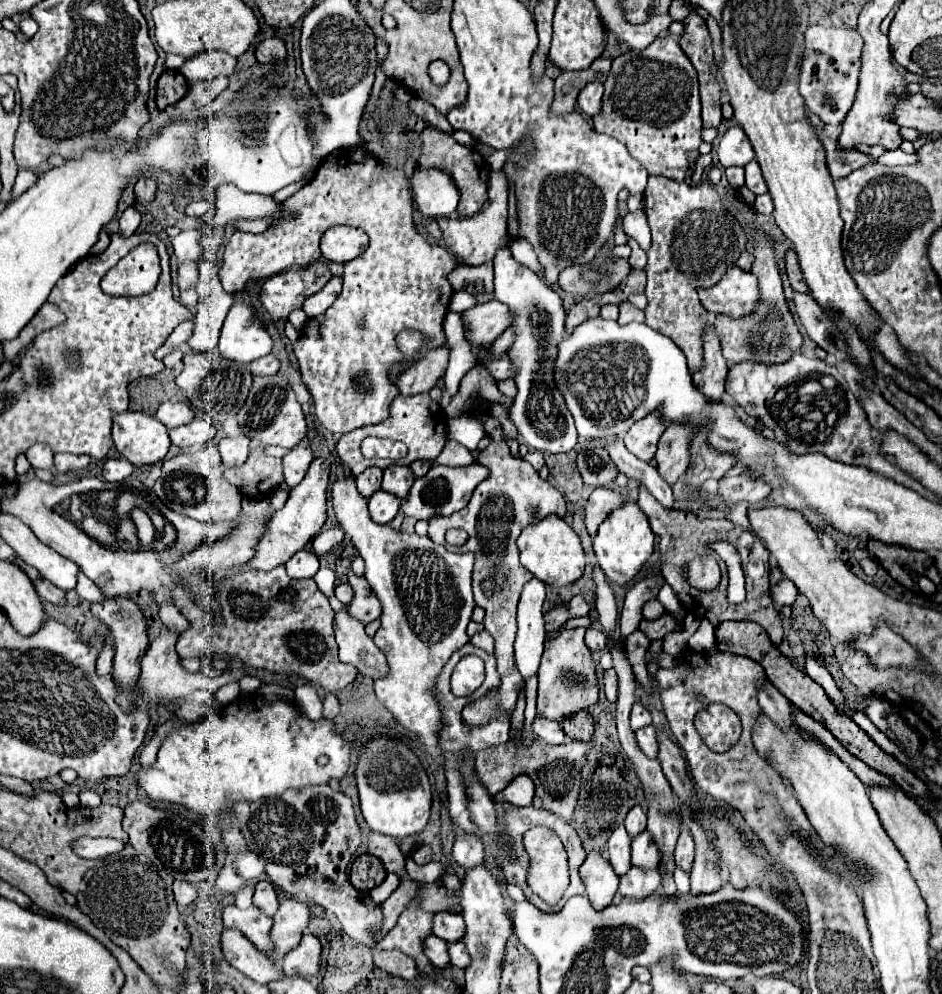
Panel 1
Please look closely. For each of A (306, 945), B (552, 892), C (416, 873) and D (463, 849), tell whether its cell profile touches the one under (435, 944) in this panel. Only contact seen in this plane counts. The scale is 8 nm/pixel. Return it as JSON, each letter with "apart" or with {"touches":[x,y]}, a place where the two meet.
{"A":"apart","B":"apart","C":"apart","D":"apart"}

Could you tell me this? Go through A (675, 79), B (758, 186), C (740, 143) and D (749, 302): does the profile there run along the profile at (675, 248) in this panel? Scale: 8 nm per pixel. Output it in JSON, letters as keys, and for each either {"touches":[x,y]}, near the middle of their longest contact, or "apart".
{"A":{"touches":[667,177]},"B":"apart","C":"apart","D":{"touches":[711,287]}}

